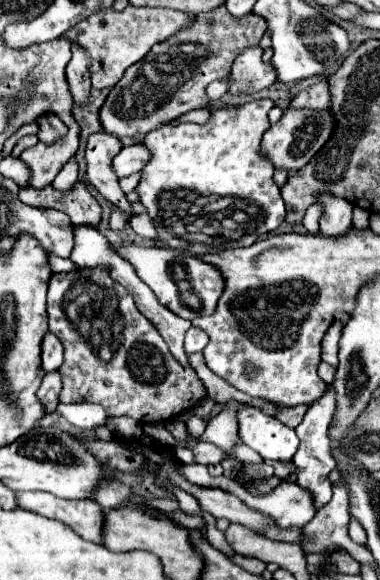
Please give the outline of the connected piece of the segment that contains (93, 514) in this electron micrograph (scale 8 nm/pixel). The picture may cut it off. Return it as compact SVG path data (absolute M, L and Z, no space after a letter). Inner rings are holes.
M18 491L16 503L22 509L66 523L82 539L100 543L104 511L92 499L60 499L44 491Z

